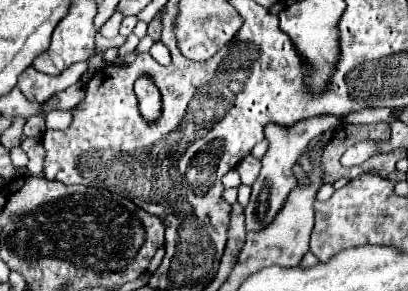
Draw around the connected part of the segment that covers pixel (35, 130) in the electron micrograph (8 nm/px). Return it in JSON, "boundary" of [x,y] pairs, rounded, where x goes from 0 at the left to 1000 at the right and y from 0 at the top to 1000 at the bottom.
{"boundary":[[[105,395],[71,402],[56,436],[56,457],[64,471],[88,478],[100,474],[110,447],[110,402],[105,402]]]}

